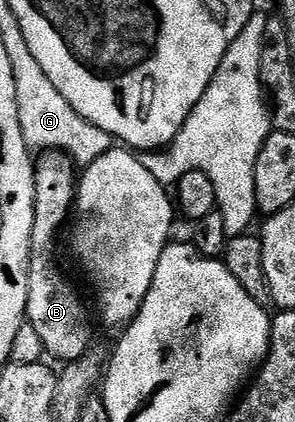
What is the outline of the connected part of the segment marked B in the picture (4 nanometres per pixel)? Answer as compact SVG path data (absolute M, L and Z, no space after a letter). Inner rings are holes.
M47 151L40 157L43 158L34 162L35 210L31 231L31 274L27 288L25 321L37 330L37 335L41 335L41 343L48 358L56 357L59 363L70 363L85 355L93 345L87 309L83 306L78 291L71 286L70 279L59 270L59 265L55 262L55 240L59 237L59 228L68 224L73 213L77 169L70 157L58 151Z

